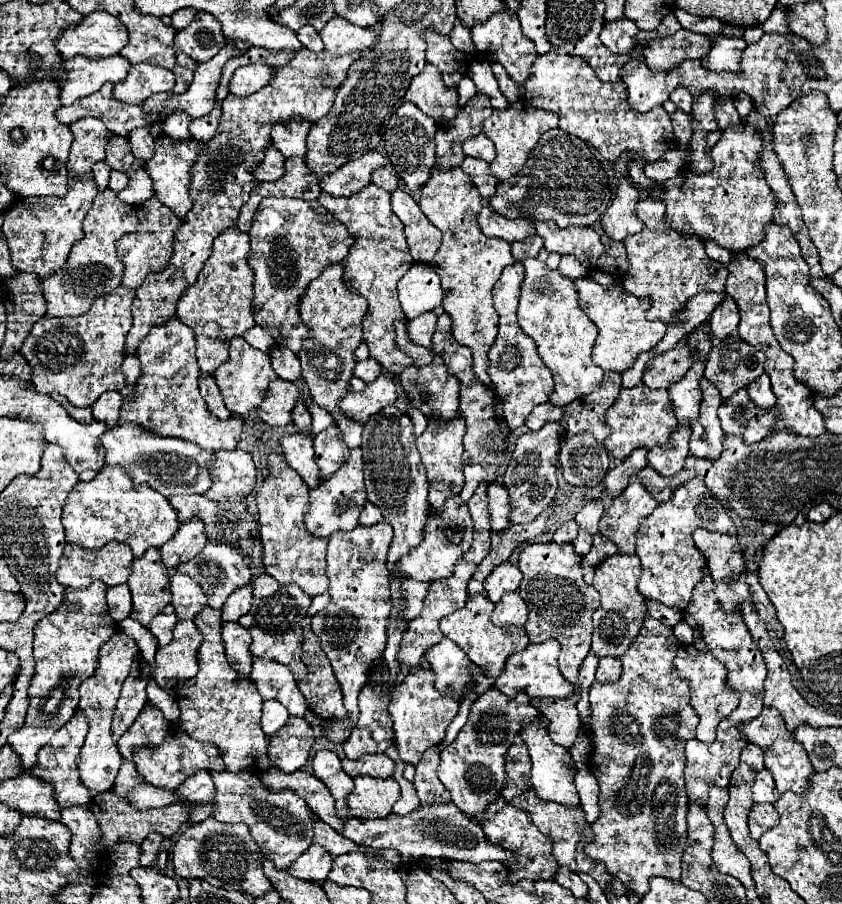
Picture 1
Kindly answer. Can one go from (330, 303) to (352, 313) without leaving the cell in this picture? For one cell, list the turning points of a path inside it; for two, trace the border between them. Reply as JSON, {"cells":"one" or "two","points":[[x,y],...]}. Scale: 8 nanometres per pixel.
{"cells":"one","points":[[340,316]]}

